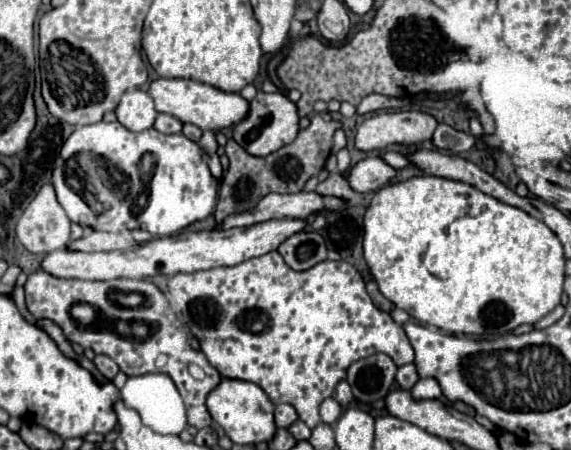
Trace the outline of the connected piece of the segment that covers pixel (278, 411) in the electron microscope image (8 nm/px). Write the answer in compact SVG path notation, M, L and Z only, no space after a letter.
M275 405L275 425L289 427L297 419L297 411L291 405Z

